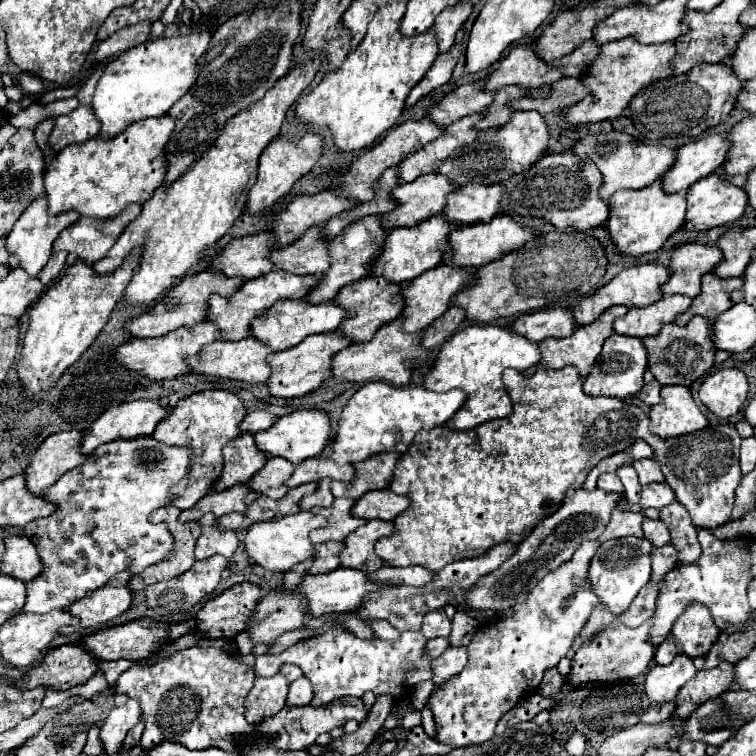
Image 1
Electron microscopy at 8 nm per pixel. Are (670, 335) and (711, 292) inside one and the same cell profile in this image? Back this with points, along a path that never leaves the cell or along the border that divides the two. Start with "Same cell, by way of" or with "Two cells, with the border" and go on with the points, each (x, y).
Two cells, with the border (674, 322), (684, 326), (690, 322), (692, 317), (701, 315), (712, 323)

